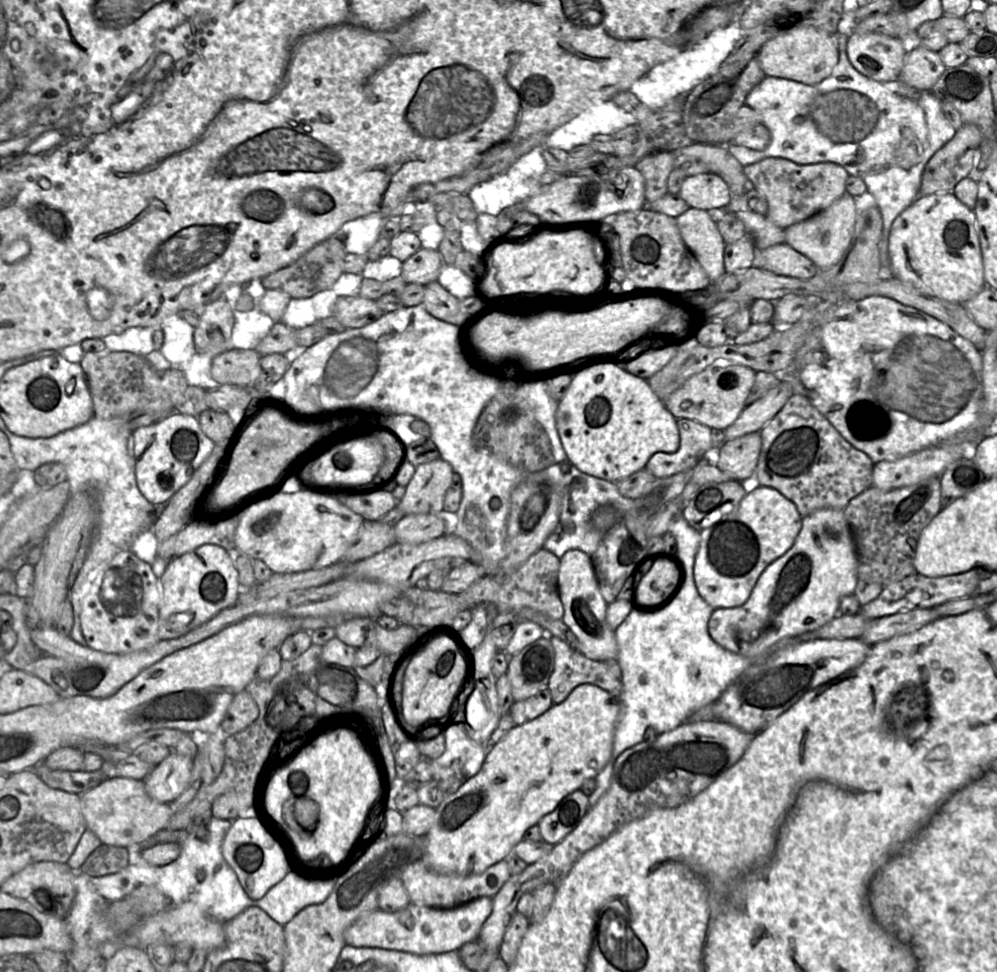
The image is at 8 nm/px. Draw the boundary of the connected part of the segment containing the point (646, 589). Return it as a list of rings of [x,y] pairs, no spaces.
[[[666,559],[657,560],[640,579],[634,600],[641,607],[656,605],[670,597],[678,578],[676,566]]]

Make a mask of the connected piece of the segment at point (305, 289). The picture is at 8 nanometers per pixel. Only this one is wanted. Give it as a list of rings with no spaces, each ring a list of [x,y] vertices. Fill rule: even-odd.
[[[332,235],[313,246],[289,266],[262,278],[262,285],[266,290],[275,289],[286,292],[294,299],[312,297],[319,292],[331,289],[344,273],[343,261],[346,254],[344,242]]]

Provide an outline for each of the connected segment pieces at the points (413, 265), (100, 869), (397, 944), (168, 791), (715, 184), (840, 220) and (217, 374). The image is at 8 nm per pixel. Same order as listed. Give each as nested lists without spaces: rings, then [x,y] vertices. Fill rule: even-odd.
[[[421,247],[403,262],[400,276],[407,284],[427,285],[438,279],[442,264],[443,260],[438,250]]]
[[[102,844],[83,862],[79,872],[93,877],[117,873],[130,863],[130,852],[125,847]]]
[[[480,897],[454,909],[439,909],[409,903],[405,908],[387,913],[375,910],[358,918],[344,932],[346,945],[373,947],[386,950],[409,952],[416,955],[439,954],[457,950],[467,942],[477,940],[481,928],[493,909],[492,897]]]
[[[172,751],[143,779],[145,790],[155,801],[169,804],[187,788],[192,769],[192,758]]]
[[[712,172],[688,176],[678,194],[690,208],[706,211],[723,208],[732,198],[727,183]]]
[[[845,193],[827,209],[785,229],[785,243],[805,255],[818,267],[825,270],[836,265],[850,246],[860,200]]]
[[[230,349],[212,359],[211,376],[219,385],[237,385],[252,390],[261,357],[255,349]]]

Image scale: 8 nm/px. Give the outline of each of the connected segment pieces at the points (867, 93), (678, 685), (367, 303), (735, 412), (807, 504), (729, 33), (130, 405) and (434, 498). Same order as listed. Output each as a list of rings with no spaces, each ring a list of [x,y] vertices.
[[[834,34],[839,53],[838,62],[831,74],[821,82],[808,85],[790,79],[766,76],[747,95],[745,105],[762,115],[771,133],[771,143],[765,150],[752,150],[734,143],[725,145],[743,167],[768,157],[788,159],[799,165],[831,162],[842,166],[849,175],[861,178],[870,195],[870,201],[880,209],[883,219],[882,237],[879,242],[881,277],[891,278],[889,237],[895,218],[918,197],[923,170],[933,156],[955,134],[956,130],[946,120],[941,102],[931,91],[919,90],[895,80],[875,81],[859,73],[850,63],[846,47],[848,36]]]
[[[683,516],[670,524],[670,531],[677,542],[677,552],[674,557],[679,562],[683,572],[682,587],[670,604],[653,614],[642,614],[633,610],[615,630],[618,644],[617,661],[622,670],[623,690],[619,697],[621,712],[616,725],[612,755],[603,770],[596,776],[595,791],[589,796],[589,808],[594,806],[610,786],[613,766],[617,757],[626,749],[644,741],[646,728],[652,726],[659,733],[672,730],[681,725],[697,710],[716,701],[746,669],[765,662],[775,653],[775,645],[752,658],[733,653],[717,644],[708,633],[708,622],[714,610],[699,594],[695,578],[694,564],[701,536]]]
[[[338,296],[334,315],[346,328],[360,328],[380,318],[385,312],[376,300],[361,296]]]
[[[712,364],[690,377],[663,402],[676,419],[695,420],[714,432],[722,432],[734,423],[746,407],[746,398],[754,384],[755,376],[756,372],[746,366]]]
[[[794,393],[760,430],[760,435],[762,444],[753,483],[779,491],[794,503],[802,517],[823,508],[844,509],[850,500],[872,486],[874,463],[870,457],[848,443],[803,395]]]
[[[738,21],[718,28],[700,43],[690,46],[674,58],[654,66],[636,80],[629,90],[650,110],[660,110],[672,100],[686,96],[696,85],[714,74],[732,51],[740,36],[741,28]]]
[[[86,352],[80,365],[92,397],[94,416],[99,419],[128,417],[136,410],[151,410],[154,414],[166,417],[176,412],[173,403],[188,387],[181,369],[171,367],[159,372],[144,356],[132,352]]]
[[[441,457],[420,464],[397,507],[408,514],[441,514],[454,469]]]

